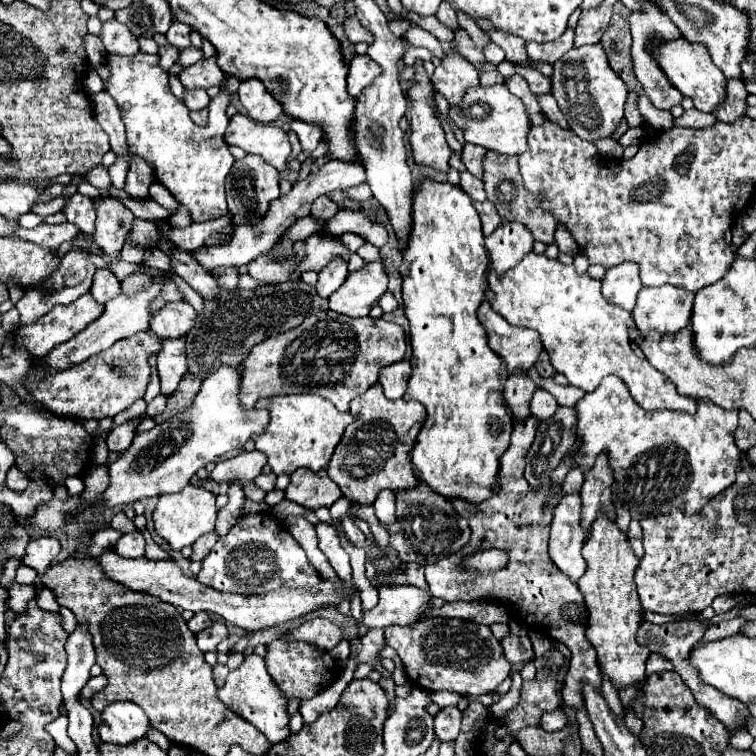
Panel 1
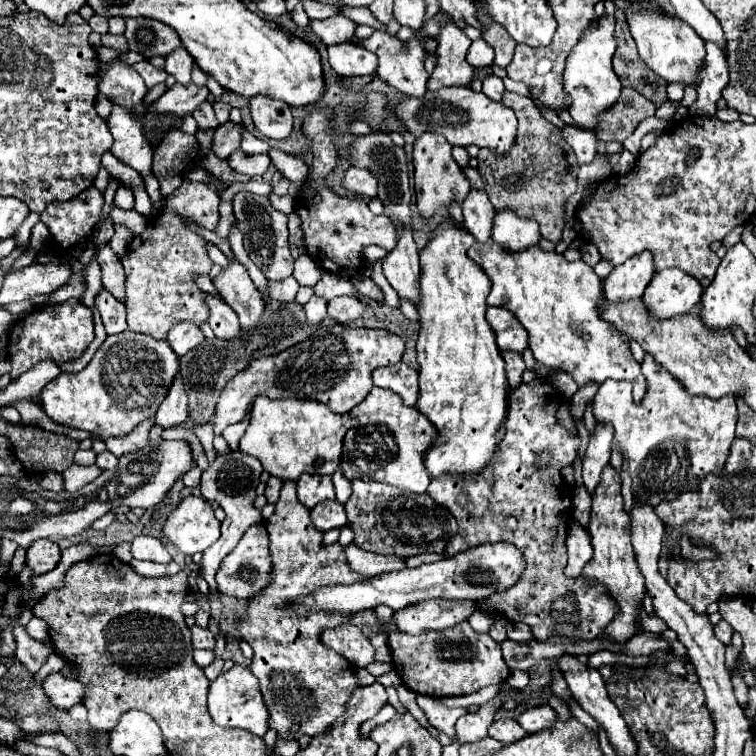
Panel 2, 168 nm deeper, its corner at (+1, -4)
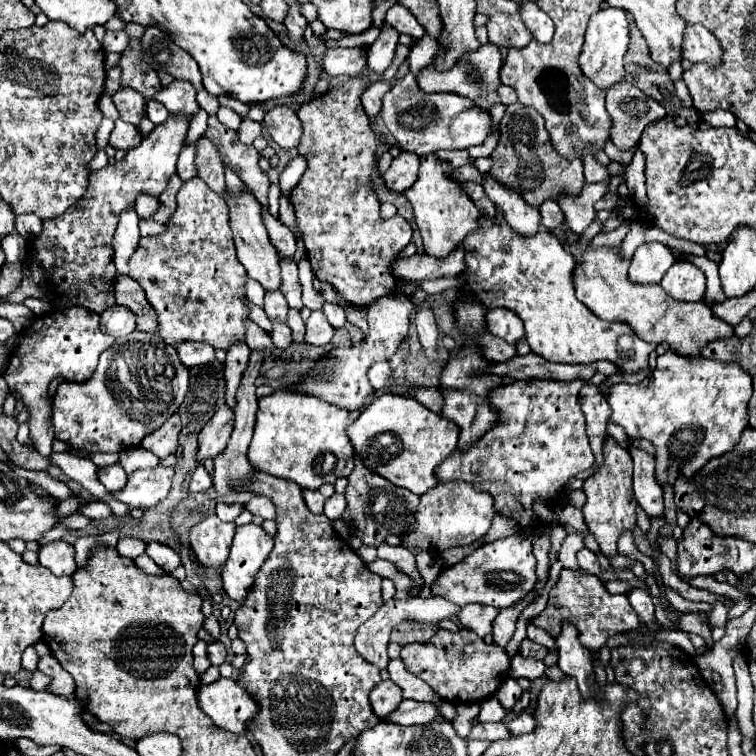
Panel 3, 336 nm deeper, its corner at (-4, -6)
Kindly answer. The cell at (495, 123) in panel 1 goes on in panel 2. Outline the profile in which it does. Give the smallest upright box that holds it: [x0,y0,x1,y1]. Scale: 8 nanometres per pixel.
[394,87,516,153]

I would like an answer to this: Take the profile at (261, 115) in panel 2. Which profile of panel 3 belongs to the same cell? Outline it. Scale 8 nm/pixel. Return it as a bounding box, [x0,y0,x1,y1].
[265,105,301,149]

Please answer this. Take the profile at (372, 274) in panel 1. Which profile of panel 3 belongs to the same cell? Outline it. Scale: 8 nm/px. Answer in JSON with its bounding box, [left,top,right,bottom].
[323,303,345,329]

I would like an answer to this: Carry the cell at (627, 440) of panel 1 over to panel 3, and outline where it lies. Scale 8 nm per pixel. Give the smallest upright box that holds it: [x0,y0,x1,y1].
[607,351,751,487]

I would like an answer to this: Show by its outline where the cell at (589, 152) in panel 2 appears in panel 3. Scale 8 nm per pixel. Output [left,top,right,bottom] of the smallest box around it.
[583,159,609,183]

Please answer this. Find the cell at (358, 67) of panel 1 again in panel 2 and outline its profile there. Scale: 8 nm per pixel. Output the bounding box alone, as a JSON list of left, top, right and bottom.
[328,43,378,77]

